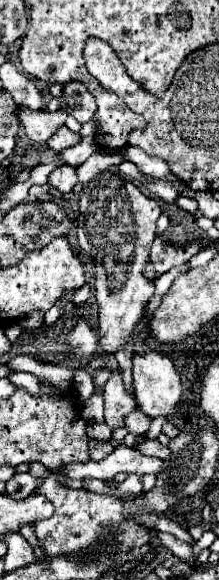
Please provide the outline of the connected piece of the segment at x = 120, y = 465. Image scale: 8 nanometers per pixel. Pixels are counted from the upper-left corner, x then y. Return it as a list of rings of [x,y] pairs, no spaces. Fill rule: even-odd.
[[[117,446],[109,456],[95,462],[75,462],[73,466],[63,466],[59,472],[63,472],[69,478],[83,480],[87,476],[99,478],[99,480],[111,480],[115,474],[127,472],[127,474],[159,474],[161,472],[161,460],[153,456],[145,456],[135,448]]]

